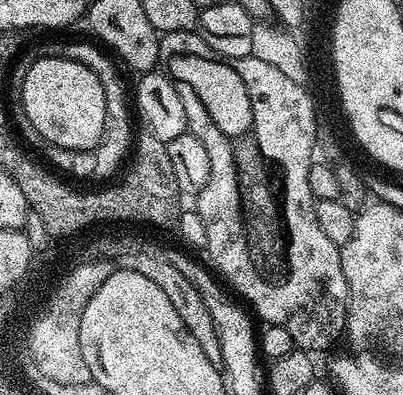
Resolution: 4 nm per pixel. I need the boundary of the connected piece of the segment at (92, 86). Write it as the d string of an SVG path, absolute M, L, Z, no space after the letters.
M44 57L34 62L24 78L24 114L47 145L84 151L97 150L105 121L105 95L97 73L70 58Z

